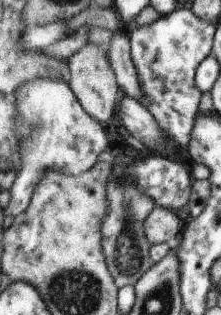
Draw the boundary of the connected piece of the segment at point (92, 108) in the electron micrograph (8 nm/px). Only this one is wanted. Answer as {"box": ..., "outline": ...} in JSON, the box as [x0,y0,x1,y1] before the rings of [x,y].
{"box":[67,42,118,122],"outline":[[[88,42],[67,62],[67,81],[78,103],[97,122],[108,122],[114,114],[114,104],[116,104],[116,96],[118,96],[117,78],[114,78],[116,72],[112,72],[113,68],[110,68],[111,62],[108,62],[108,56],[96,44]]]}

